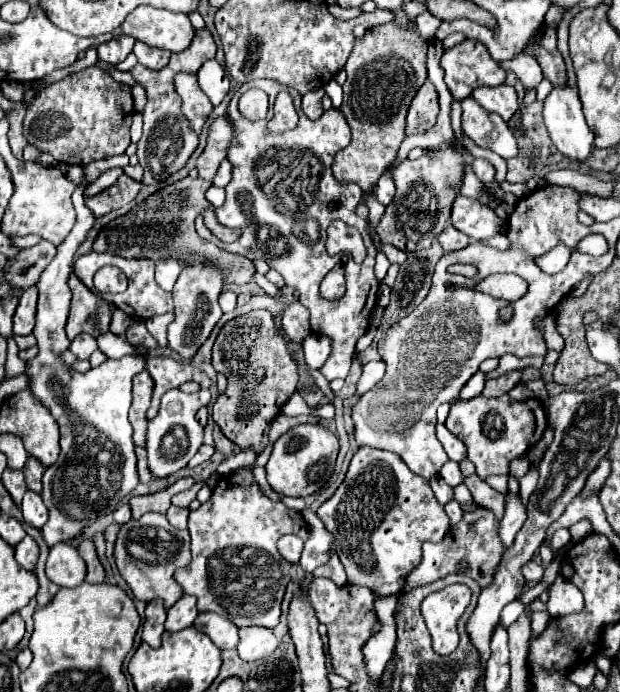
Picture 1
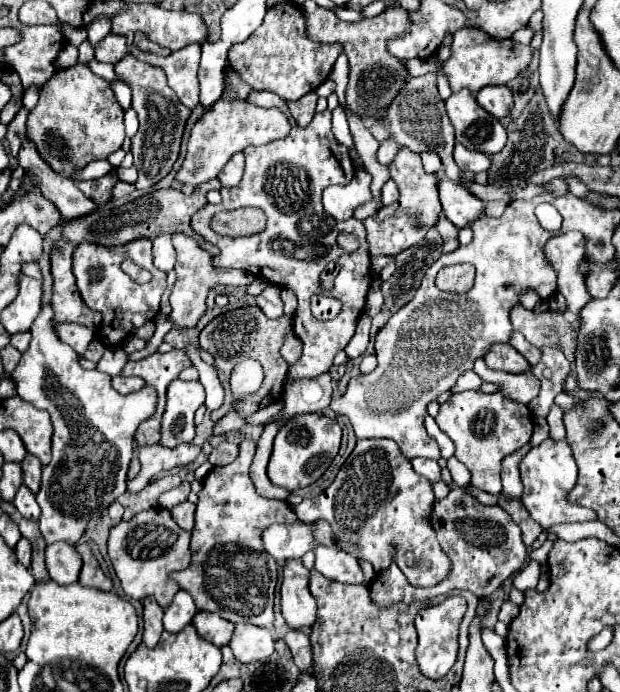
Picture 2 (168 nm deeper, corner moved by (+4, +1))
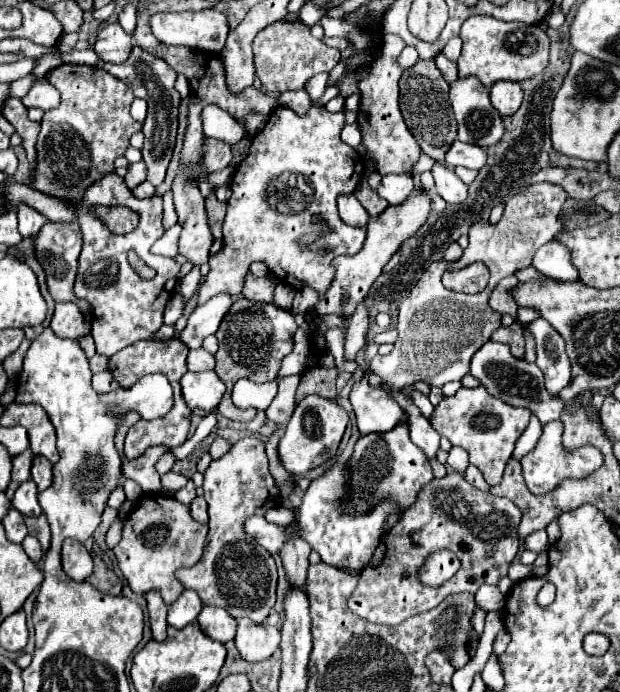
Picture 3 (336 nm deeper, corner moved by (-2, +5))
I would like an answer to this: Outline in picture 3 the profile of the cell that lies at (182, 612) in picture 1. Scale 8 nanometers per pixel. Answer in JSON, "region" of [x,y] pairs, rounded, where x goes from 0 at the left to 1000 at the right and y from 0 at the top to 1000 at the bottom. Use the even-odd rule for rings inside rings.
{"region":[[[297,851],[294,860],[271,877],[271,900],[287,909],[300,906],[303,900],[316,897],[323,880],[326,880],[323,863],[313,854]]]}

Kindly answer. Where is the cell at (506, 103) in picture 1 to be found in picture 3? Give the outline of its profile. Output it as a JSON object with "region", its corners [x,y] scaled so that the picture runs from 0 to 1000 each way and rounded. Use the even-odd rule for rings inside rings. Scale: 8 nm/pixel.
{"region":[[[800,117],[790,126],[790,146],[806,166],[826,166],[842,149],[842,126],[829,117]]]}

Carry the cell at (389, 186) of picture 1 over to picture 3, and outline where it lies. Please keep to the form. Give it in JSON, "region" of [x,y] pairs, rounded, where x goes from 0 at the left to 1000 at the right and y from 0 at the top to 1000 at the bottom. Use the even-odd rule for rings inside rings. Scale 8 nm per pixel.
{"region":[[[623,253],[610,270],[610,282],[619,285],[629,296],[645,296],[668,273],[665,256],[655,253]]]}

